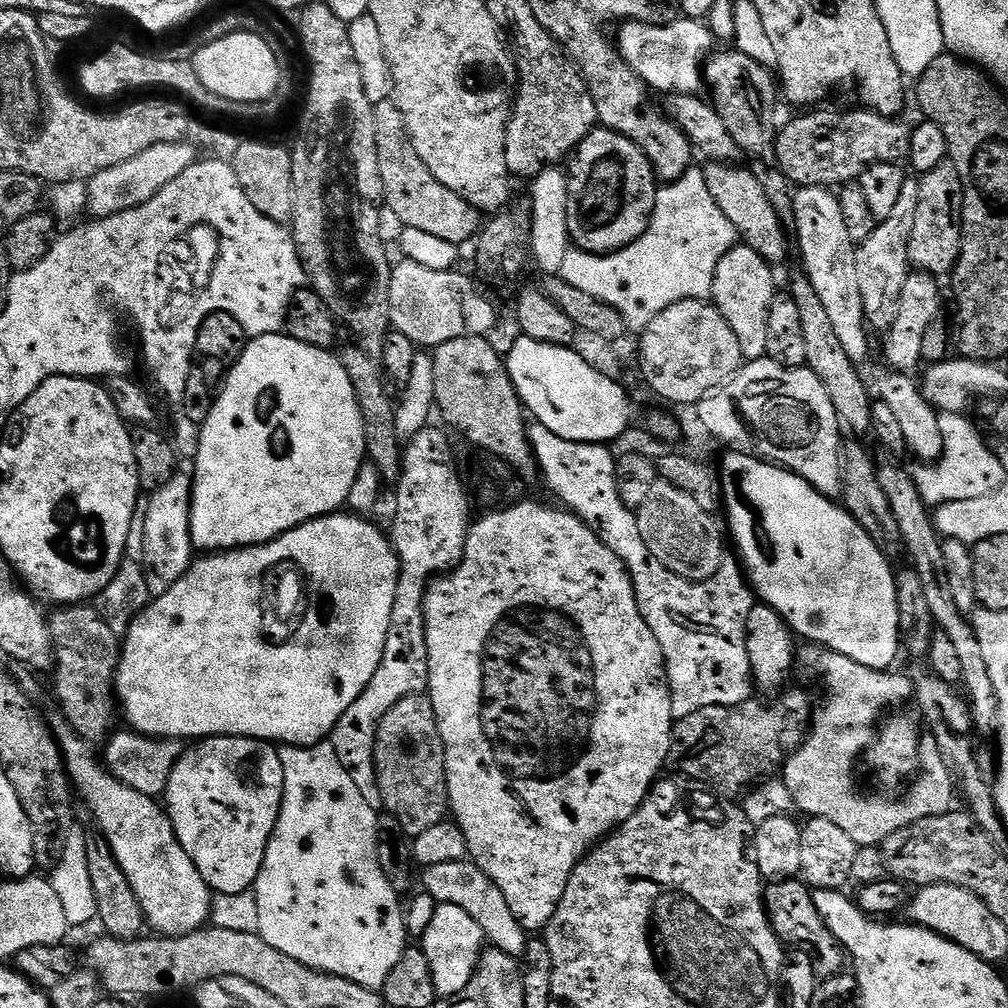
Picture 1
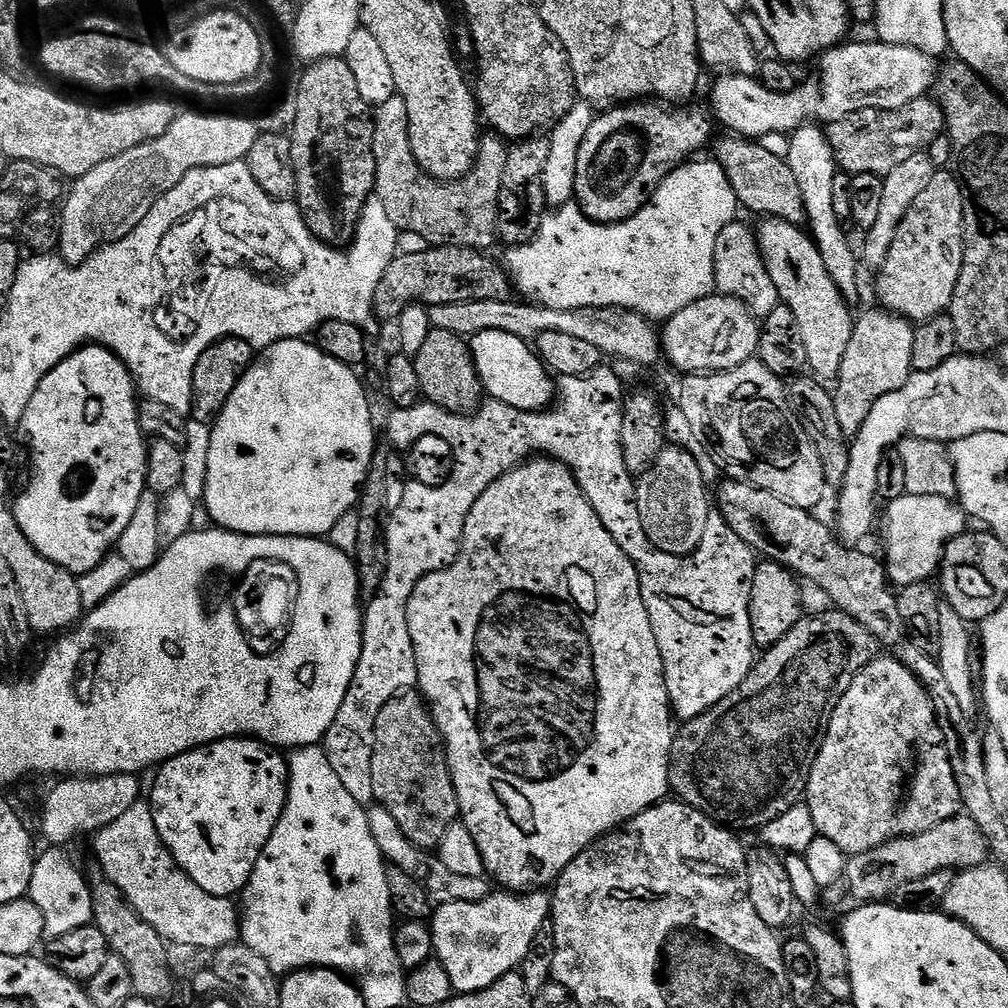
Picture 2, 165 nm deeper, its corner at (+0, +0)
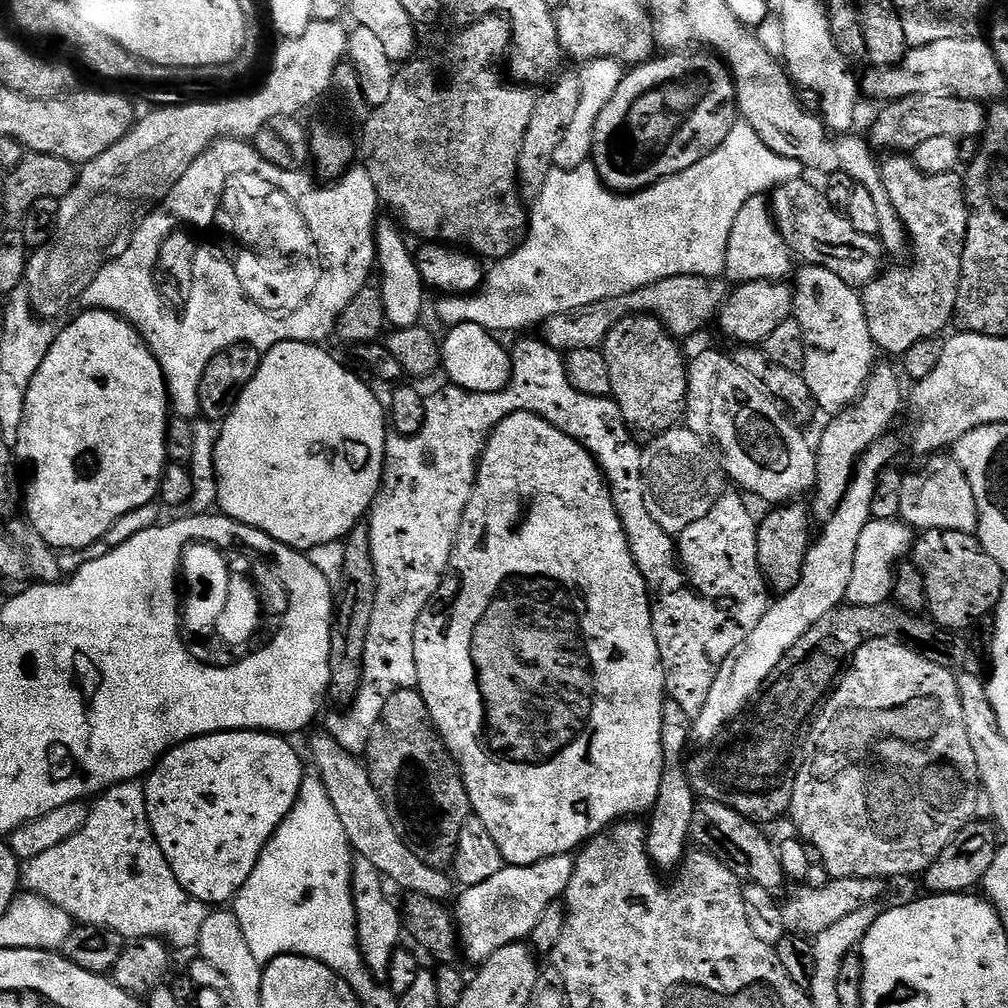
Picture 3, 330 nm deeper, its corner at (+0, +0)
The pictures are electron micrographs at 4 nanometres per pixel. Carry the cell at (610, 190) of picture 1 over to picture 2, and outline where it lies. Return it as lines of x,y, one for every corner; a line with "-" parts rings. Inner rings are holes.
629,102
601,111
582,138
582,150
578,150
578,178
575,203
596,224
617,224
629,220
642,210
648,199
662,186
664,179
681,164
691,161
699,148
713,139
714,120
707,111
692,106
665,106
660,102

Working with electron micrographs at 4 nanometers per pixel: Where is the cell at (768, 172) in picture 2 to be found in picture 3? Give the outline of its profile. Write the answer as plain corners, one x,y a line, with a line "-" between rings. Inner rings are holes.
803,177
773,189
770,207
783,240
797,259
802,258
803,263
820,265
830,270
830,274
838,274
842,282
857,290
875,280
885,267
886,253
879,239
858,234
858,230
850,226
847,215
830,206
824,192
816,190

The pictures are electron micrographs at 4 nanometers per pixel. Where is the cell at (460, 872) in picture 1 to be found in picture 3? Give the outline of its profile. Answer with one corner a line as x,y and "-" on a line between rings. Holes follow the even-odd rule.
321,734
312,740
312,760
316,763
315,775
319,776
322,786
326,786
326,794
330,794
330,802
334,804
334,810
346,830
346,838
352,843
353,853
376,866
385,881
393,880
398,887
404,888
405,893
424,895
434,901
447,901
447,896
451,894
452,888
454,889
453,877
447,871
426,866
426,862
422,862
422,858
418,858
418,854
414,854
410,850
410,846
406,846
406,842
393,826
390,814
386,810
378,790
374,790
374,786
370,782
367,767
361,761
359,764
344,748
347,747
341,741
335,740
333,736
327,734

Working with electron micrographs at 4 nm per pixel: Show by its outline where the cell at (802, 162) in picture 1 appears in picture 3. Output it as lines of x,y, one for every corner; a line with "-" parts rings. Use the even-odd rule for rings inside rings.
904,96
883,105
872,124
870,144
884,154
910,154
929,138
954,138
962,141
979,137
984,131
986,108
981,101
953,96

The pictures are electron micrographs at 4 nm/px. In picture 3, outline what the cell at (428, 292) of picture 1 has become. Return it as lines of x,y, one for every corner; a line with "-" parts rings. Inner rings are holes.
675,276
662,278
650,286
618,298
582,306
576,312
550,316
542,325
542,338
554,350
567,354
583,348
600,348
605,338
628,316
652,316
660,320
665,330
675,338
692,336
703,324
713,323
714,317
728,301
730,288
715,276

